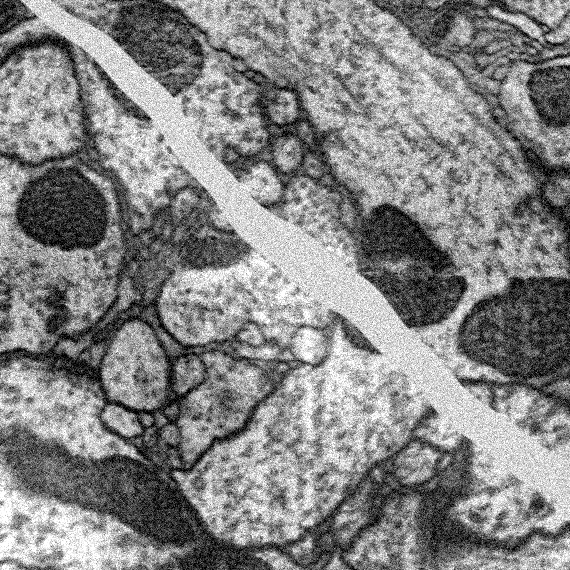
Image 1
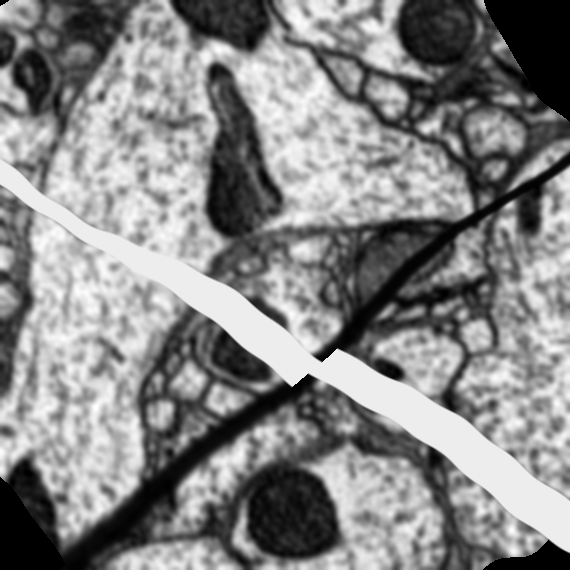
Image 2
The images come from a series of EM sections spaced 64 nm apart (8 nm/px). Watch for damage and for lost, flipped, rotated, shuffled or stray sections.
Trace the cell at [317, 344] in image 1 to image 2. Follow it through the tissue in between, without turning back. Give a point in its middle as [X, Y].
[307, 250]

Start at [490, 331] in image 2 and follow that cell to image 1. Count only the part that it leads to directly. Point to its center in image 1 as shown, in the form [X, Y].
[118, 419]

